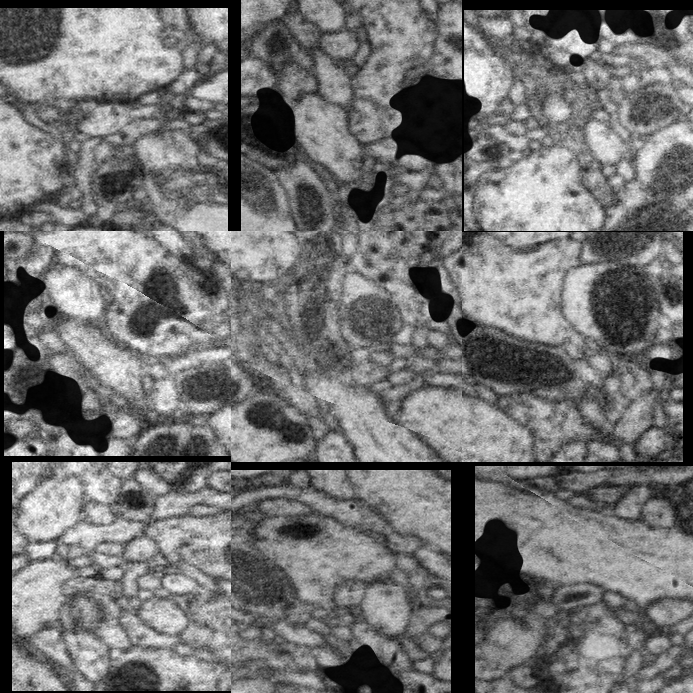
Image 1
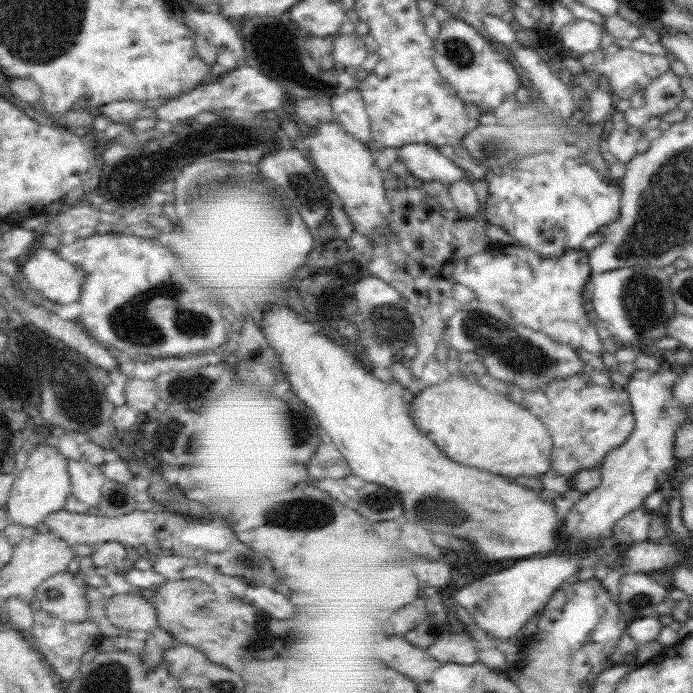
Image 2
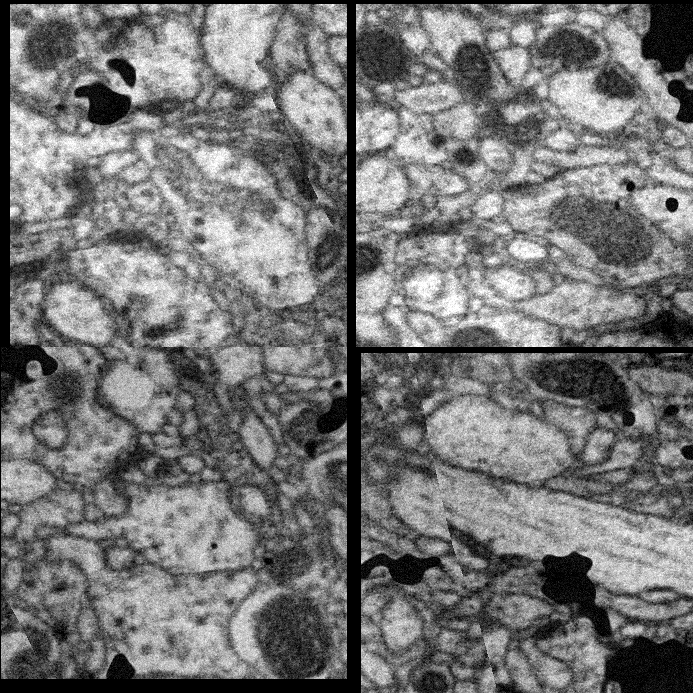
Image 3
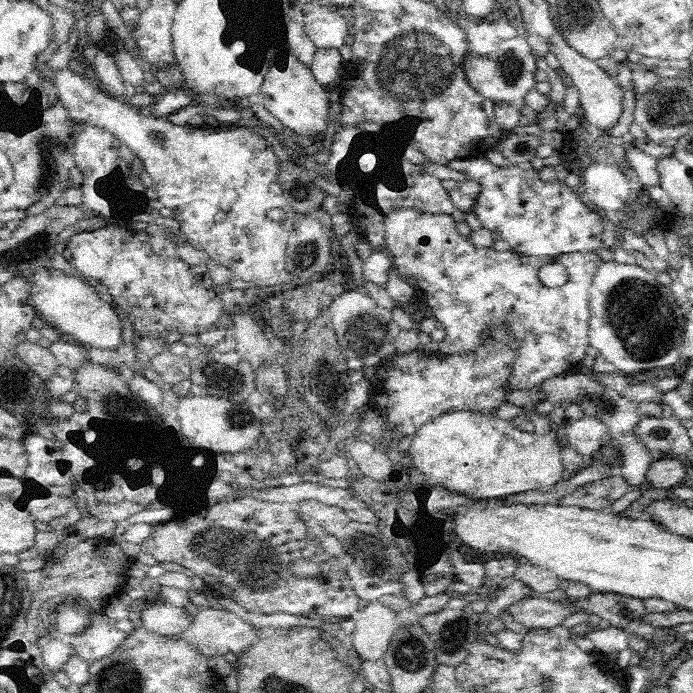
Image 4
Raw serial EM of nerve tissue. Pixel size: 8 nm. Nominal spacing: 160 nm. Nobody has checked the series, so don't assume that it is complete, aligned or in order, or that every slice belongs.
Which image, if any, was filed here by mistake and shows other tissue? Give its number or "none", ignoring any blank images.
none

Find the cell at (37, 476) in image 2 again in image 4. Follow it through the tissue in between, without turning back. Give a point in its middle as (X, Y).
(5, 529)

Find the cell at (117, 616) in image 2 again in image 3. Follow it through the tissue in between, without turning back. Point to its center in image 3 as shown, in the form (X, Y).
(510, 281)

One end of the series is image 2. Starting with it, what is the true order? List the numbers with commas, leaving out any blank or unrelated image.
2, 1, 3, 4

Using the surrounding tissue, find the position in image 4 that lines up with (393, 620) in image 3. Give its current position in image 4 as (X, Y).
(375, 602)

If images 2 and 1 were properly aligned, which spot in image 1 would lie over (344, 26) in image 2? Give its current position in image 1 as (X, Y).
(341, 18)

